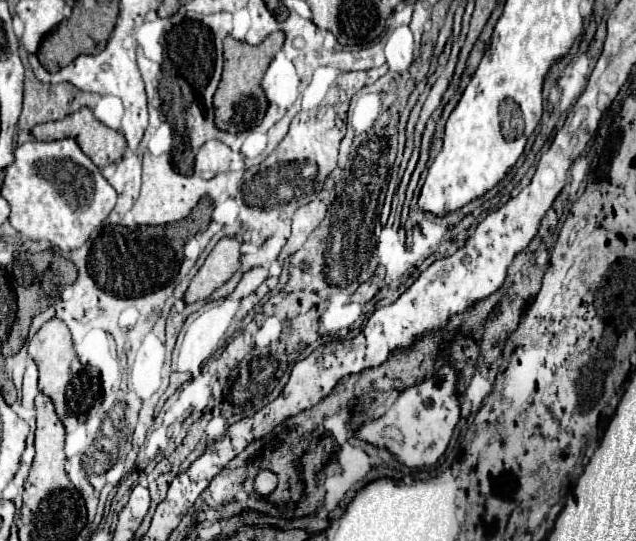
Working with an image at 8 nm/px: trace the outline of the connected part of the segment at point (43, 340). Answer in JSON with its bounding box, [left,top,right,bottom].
[28,320,104,424]

